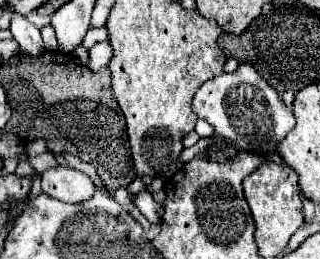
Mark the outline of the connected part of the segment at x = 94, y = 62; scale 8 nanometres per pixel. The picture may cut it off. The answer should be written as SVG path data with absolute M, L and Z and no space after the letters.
M97 42L95 46L91 46L89 48L89 62L87 62L87 66L91 68L91 72L97 72L97 70L100 70L98 72L109 72L109 69L107 67L107 64L109 64L109 60L111 60L111 46L107 44L107 42Z

